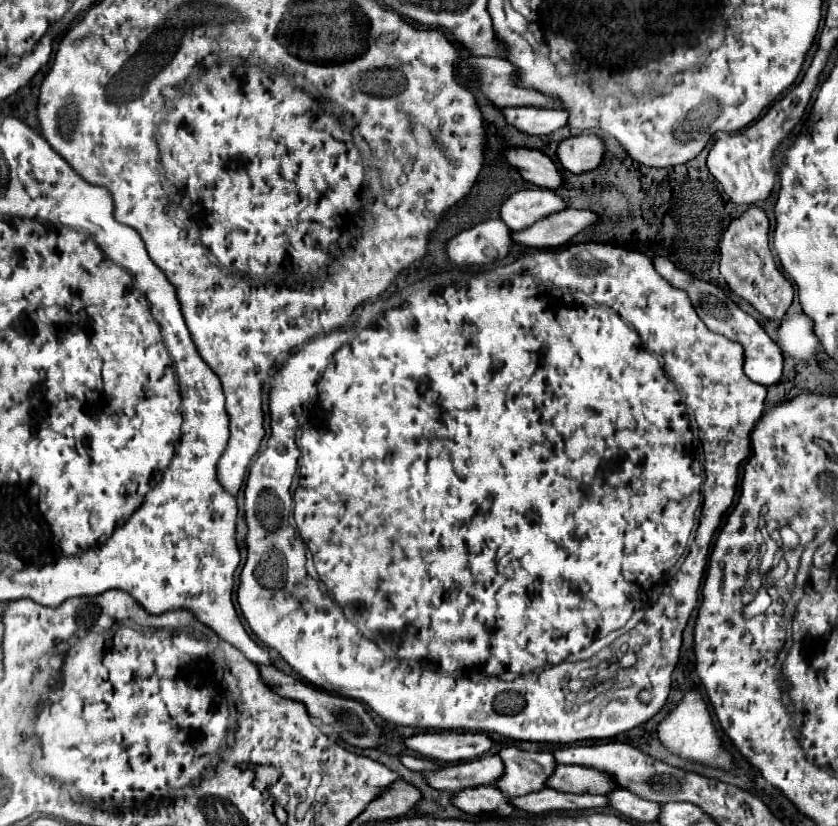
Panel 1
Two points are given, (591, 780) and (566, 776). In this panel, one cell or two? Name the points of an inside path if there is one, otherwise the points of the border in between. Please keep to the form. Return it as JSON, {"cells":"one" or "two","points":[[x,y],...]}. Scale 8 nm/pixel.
{"cells":"one","points":[[579,780]]}

